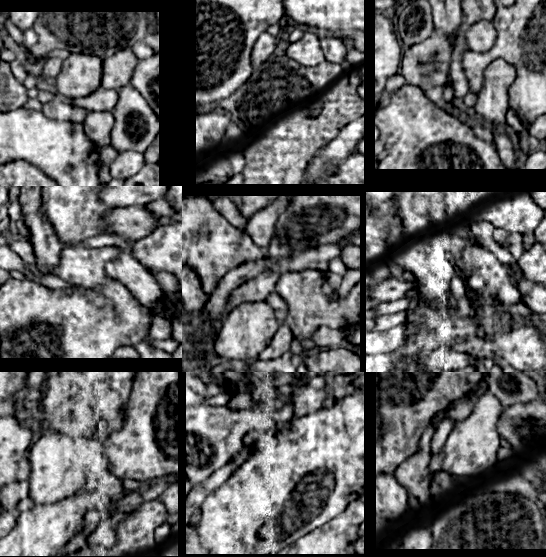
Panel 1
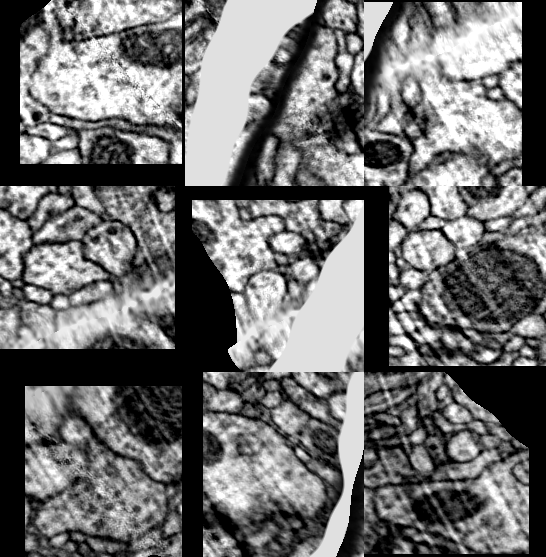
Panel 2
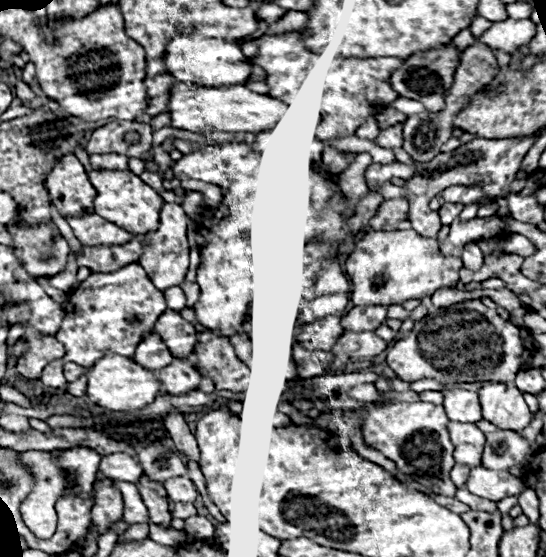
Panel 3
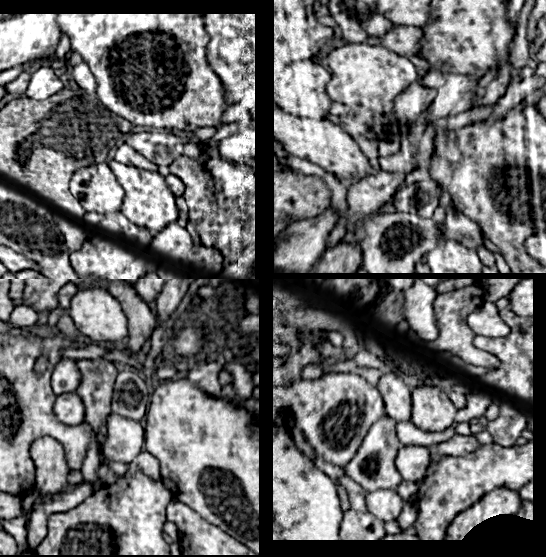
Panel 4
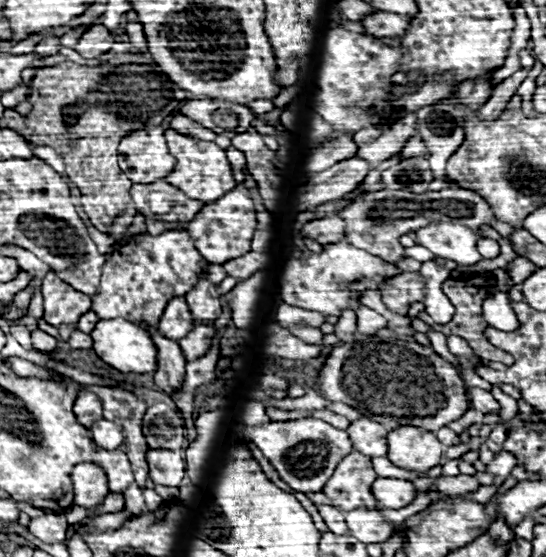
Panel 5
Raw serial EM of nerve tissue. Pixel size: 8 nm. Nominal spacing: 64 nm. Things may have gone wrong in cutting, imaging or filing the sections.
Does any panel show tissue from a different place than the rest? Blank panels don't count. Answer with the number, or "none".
none

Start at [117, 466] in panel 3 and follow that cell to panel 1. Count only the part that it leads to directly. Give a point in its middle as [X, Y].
[480, 38]

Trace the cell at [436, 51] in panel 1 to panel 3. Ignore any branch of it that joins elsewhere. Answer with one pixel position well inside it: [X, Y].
[179, 490]

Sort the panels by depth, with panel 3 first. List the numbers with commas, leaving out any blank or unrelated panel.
3, 2, 5, 4, 1

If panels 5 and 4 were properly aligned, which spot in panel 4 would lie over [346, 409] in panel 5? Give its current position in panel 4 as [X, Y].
[378, 362]

